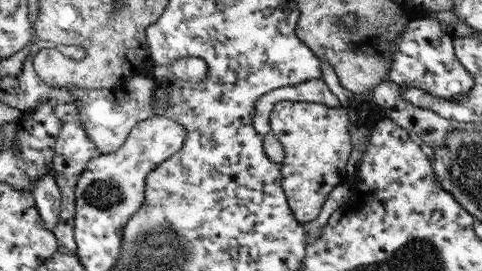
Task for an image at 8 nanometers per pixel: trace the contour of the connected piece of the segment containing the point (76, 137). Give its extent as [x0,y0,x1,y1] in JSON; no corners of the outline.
[51,104,100,252]

